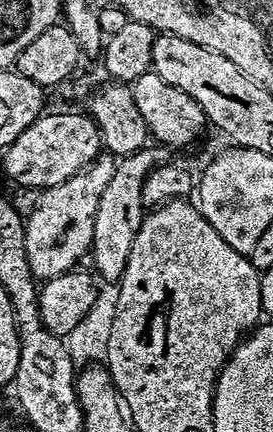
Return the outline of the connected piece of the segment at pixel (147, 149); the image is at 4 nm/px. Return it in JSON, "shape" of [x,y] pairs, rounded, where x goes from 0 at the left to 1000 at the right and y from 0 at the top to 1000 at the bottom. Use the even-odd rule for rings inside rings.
{"shape":[[[590,336],[531,338],[516,347],[443,363],[414,394],[414,407],[396,417],[377,451],[366,454],[352,507],[341,519],[341,565],[330,604],[337,602],[355,641],[407,657],[429,655],[465,616],[469,586],[484,574],[484,556],[509,535],[513,519],[531,505],[535,486],[520,475],[524,417],[575,382],[604,382],[619,350]]]}

